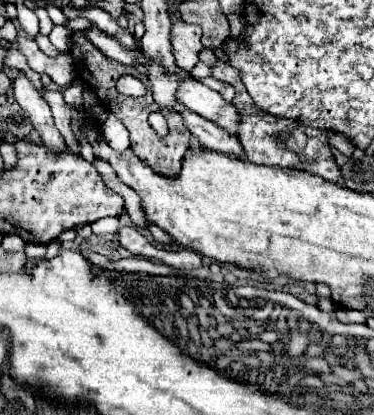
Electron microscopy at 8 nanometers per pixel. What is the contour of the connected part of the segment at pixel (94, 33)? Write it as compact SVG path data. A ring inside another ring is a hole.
M96 27L88 29L86 35L88 35L88 39L90 39L104 55L108 55L110 59L114 59L114 61L118 61L118 63L122 63L122 65L134 65L134 63L146 65L146 63L148 63L148 59L146 59L142 53L136 53L136 51L130 51L130 49L122 47L116 39L106 37L106 35L104 35L100 29L96 29Z

